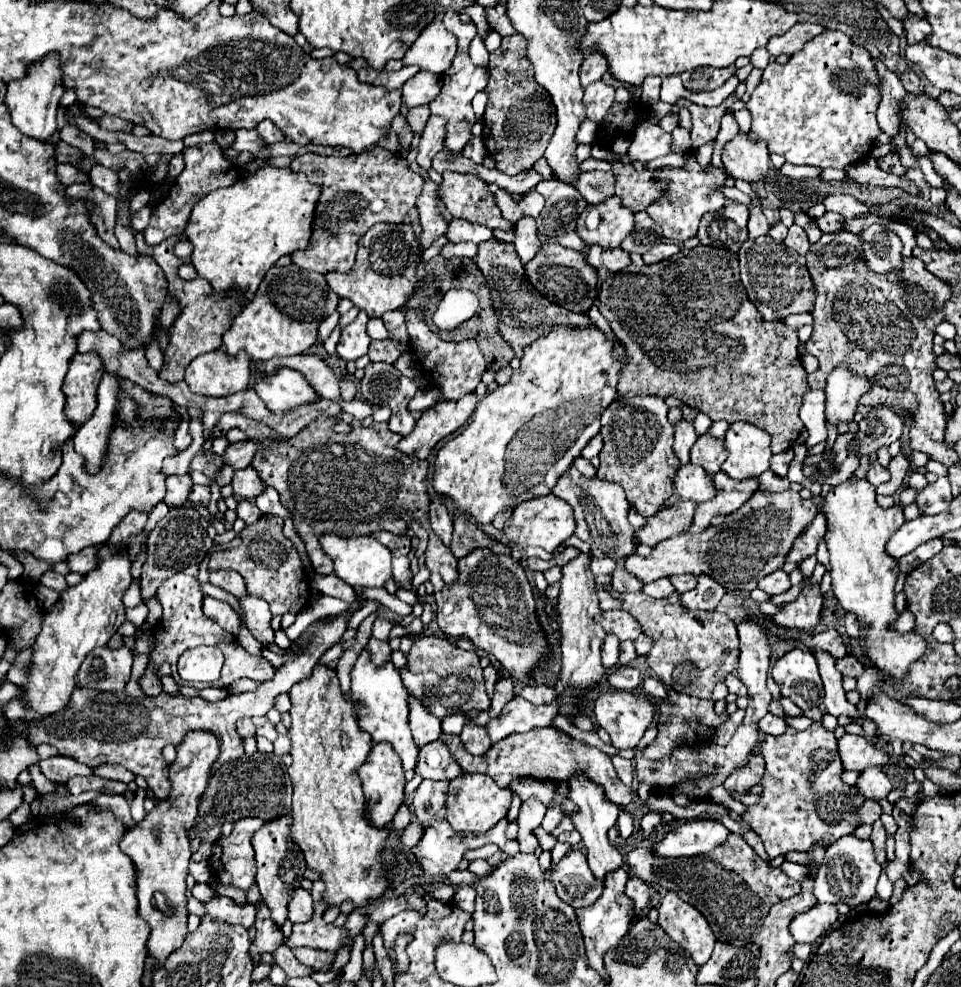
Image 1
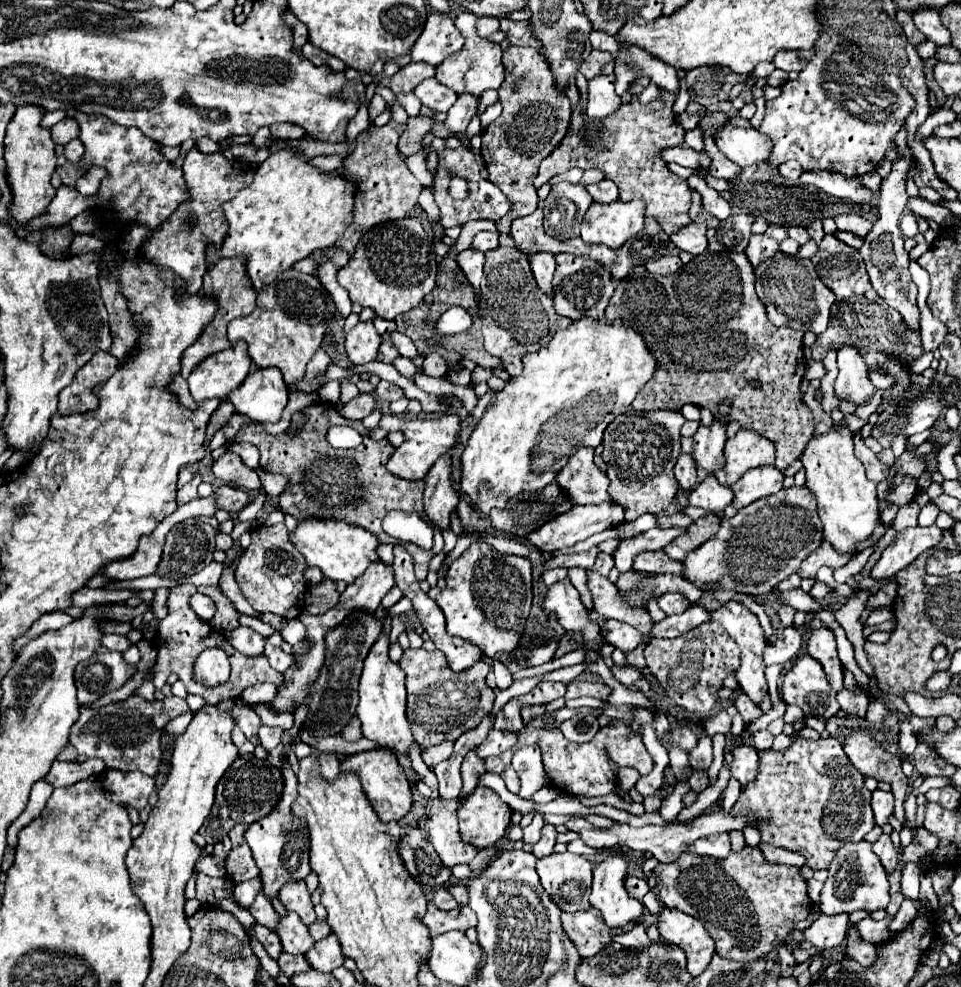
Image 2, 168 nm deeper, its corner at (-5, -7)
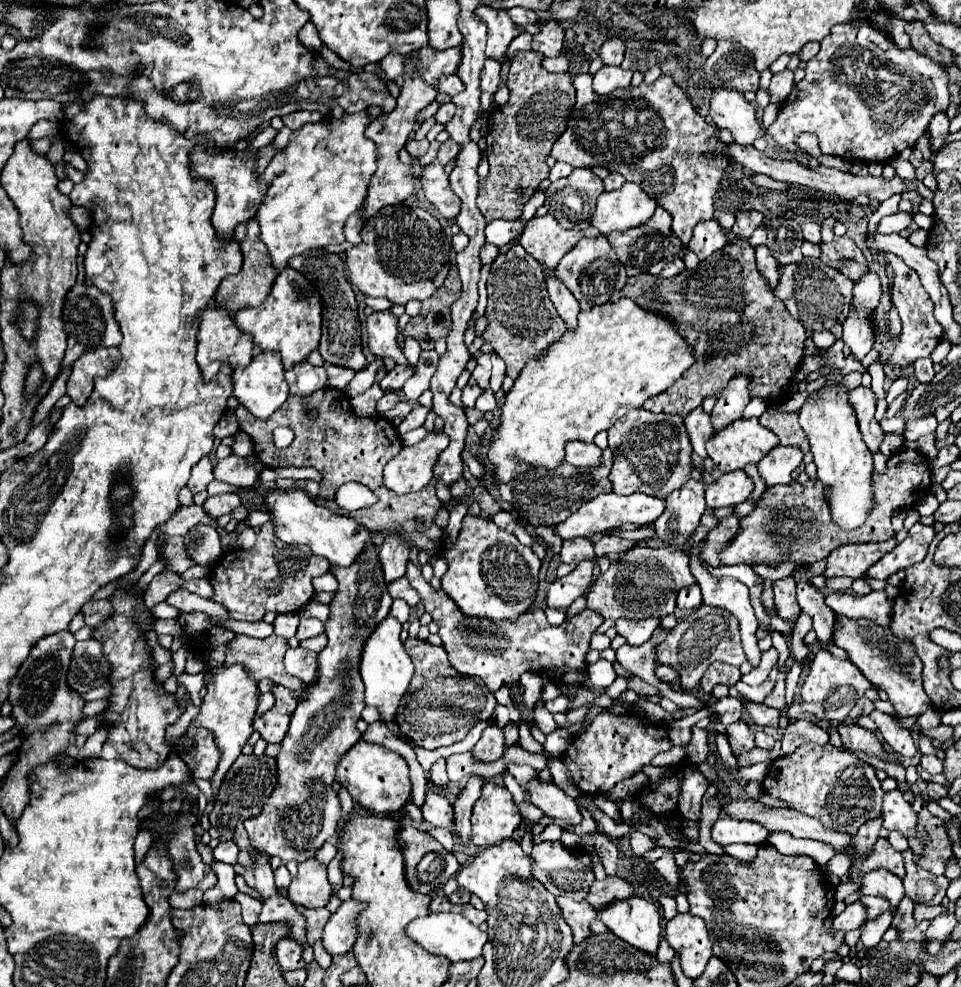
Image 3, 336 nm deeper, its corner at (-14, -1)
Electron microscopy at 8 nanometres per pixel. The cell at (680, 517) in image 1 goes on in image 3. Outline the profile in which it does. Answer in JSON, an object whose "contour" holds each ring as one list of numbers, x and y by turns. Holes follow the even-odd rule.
{"contour":[[726,517,726,519,720,519,720,525,714,527,708,537,704,539,704,561,712,567,720,567,720,553,722,549,734,539,734,535,738,533,738,527,740,527,740,519,738,517]]}

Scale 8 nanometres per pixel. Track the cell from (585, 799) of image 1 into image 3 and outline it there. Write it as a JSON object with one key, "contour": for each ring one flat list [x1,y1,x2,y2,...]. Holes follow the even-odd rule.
{"contour":[[630,897,600,911,600,919,610,933,618,935,646,955,656,955,660,943,660,917,654,903]]}

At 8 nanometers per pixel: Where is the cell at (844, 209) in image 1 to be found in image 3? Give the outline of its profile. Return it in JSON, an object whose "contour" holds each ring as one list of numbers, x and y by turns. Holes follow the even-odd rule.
{"contour":[[894,213,884,217,878,225,880,233,900,233,912,225,912,213]]}

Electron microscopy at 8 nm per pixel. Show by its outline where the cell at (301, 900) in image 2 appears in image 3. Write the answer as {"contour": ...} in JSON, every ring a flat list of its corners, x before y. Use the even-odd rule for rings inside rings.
{"contour":[[318,859,298,863,298,873,288,887,288,899,304,907,324,907,330,899,332,887,326,879,326,865]]}

